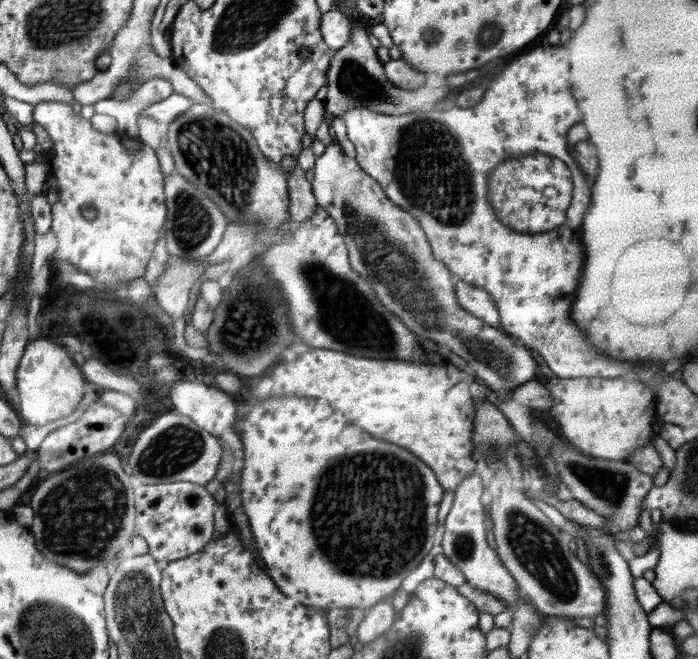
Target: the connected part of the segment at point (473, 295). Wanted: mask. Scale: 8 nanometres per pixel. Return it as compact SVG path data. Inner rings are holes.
M460 280L456 282L455 293L458 304L472 316L484 321L488 327L500 324L498 309L486 290Z

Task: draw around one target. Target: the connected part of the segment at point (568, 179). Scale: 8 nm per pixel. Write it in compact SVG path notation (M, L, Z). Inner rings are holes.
M533 154L508 158L490 171L488 202L502 225L524 235L544 234L566 221L573 180L570 169L559 158Z

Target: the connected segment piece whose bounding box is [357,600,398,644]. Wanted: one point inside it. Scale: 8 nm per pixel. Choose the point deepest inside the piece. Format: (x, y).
(381, 616)

